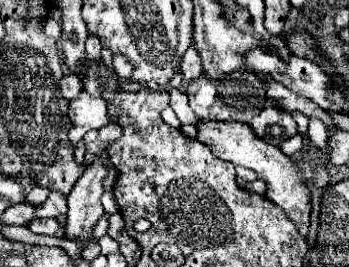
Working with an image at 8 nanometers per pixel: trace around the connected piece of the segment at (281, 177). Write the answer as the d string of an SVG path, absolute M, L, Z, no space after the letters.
M198 119L196 129L198 129L200 141L204 145L208 145L212 149L212 153L216 153L216 157L230 161L234 165L240 165L240 167L254 169L258 173L258 179L264 179L268 183L266 197L270 201L274 201L276 205L280 205L286 211L288 219L298 227L300 235L306 237L308 225L310 225L310 191L304 187L302 175L298 173L298 167L294 161L290 161L276 145L270 145L270 143L262 141L260 137L256 137L248 123L240 123L240 121L222 121L220 123L220 121Z

